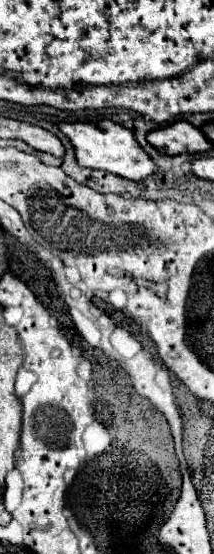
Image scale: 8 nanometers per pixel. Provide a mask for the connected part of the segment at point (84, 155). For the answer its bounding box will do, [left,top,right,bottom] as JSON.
[58,119,158,181]

